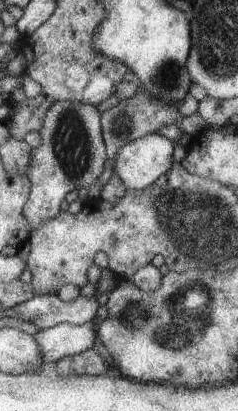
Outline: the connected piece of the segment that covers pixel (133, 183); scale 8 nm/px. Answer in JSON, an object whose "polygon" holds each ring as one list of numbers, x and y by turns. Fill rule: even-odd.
{"polygon":[[141,136,117,150,113,160,113,174,117,174,119,182,127,190,141,192,171,170,173,148,175,144,163,136]]}

